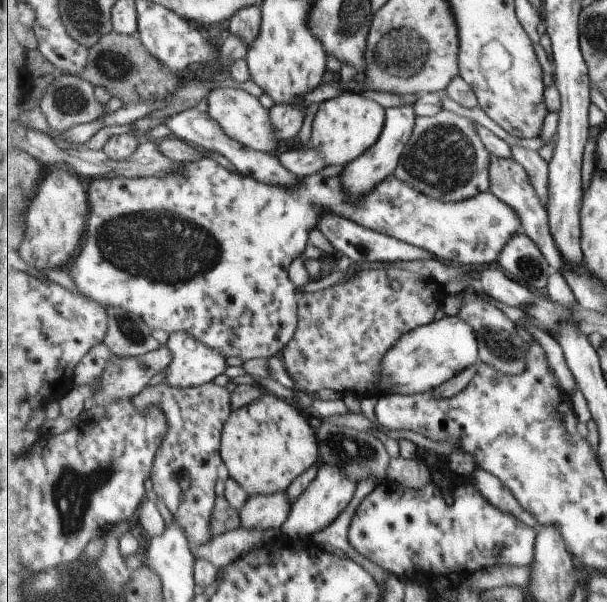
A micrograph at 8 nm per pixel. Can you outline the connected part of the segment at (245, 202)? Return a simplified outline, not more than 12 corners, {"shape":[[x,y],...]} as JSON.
{"shape":[[207,155],[103,177],[77,294],[273,358],[329,213],[463,269],[522,231],[491,191],[273,187]]}

